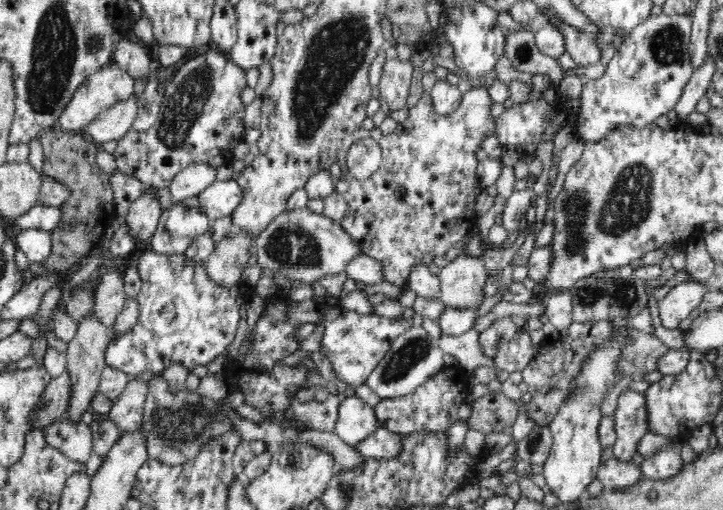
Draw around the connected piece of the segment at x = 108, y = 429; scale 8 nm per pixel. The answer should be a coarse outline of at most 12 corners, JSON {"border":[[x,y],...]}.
{"border":[[108,418],[99,420],[93,452],[86,464],[90,478],[101,470],[122,436]]}

